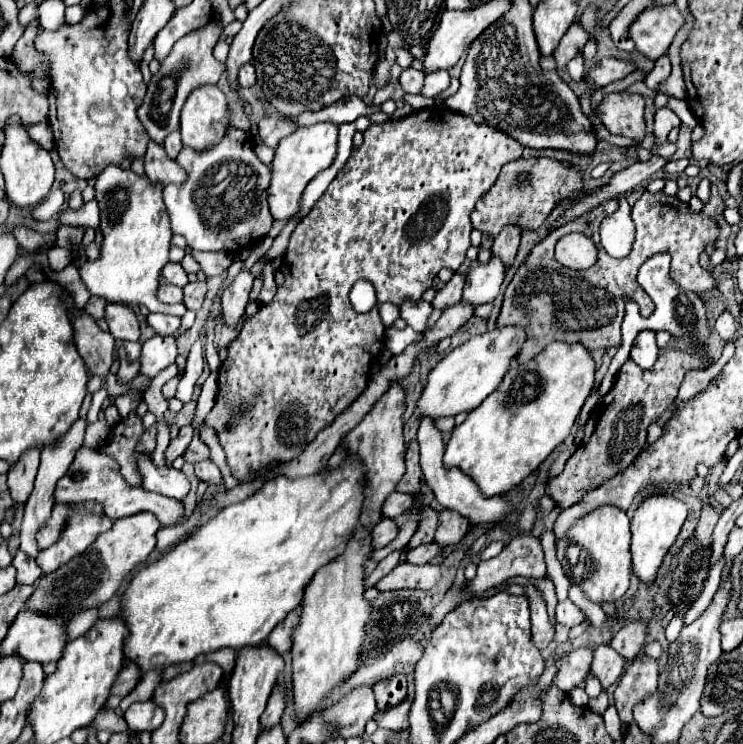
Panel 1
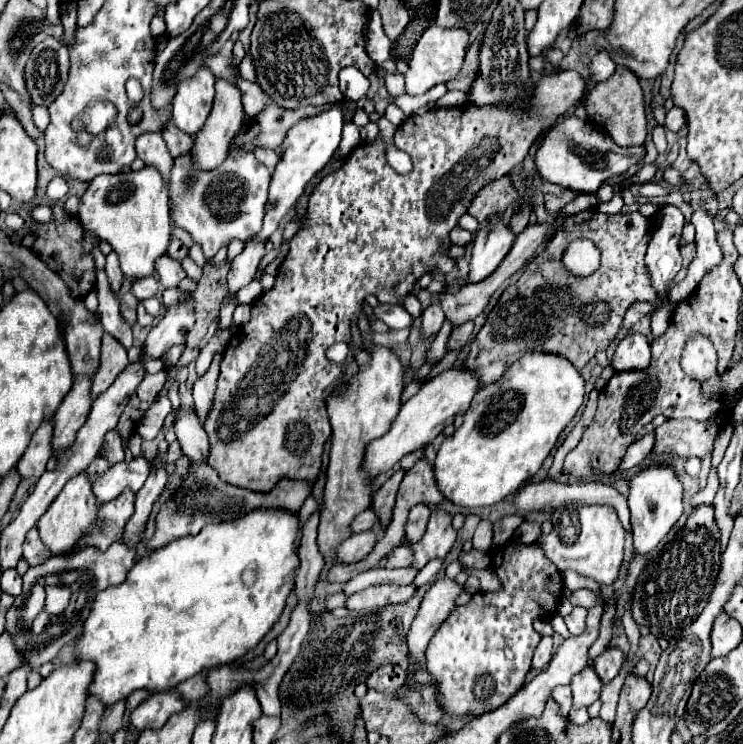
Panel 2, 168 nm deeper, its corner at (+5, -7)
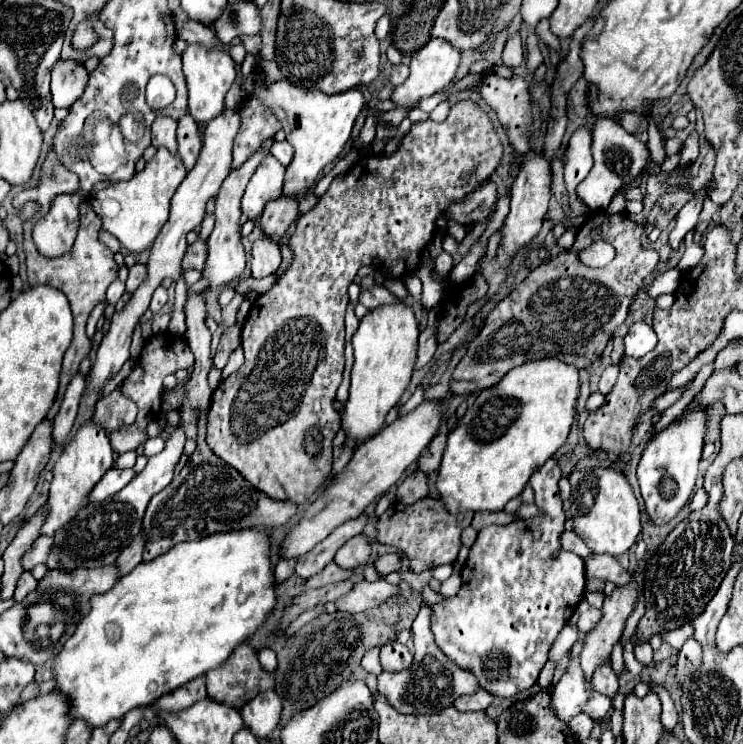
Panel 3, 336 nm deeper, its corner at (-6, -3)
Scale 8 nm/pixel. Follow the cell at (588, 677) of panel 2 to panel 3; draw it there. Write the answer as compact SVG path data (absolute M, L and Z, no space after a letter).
M580 656L569 661L567 673L559 679L559 685L551 691L551 709L553 713L569 723L579 713L589 713L595 721L603 719L611 709L611 699L599 695L583 677Z

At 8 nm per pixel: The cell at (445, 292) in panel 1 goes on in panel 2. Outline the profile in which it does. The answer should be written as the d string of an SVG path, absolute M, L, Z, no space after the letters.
M432 303L422 313L422 335L436 335L444 323L444 311L438 303Z

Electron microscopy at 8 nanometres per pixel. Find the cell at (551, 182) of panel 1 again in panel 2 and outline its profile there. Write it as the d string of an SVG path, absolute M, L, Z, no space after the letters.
M506 175L500 177L492 183L488 183L486 187L482 187L476 197L472 199L468 213L478 219L480 223L488 221L492 215L504 213L508 209L508 205L516 203L516 185L514 181Z

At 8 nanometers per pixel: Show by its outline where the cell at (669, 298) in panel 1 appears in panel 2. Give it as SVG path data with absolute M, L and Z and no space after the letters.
M664 205L660 209L660 221L656 233L652 233L652 241L648 243L646 251L646 269L650 275L650 285L660 299L660 307L670 307L670 313L676 309L678 303L668 299L668 287L674 281L676 273L682 267L680 257L680 233L684 227L684 215L674 205Z

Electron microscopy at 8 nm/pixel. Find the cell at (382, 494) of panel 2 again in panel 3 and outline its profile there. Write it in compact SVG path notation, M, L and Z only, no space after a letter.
M421 499L413 505L393 503L377 521L377 541L385 545L393 545L401 555L409 559L409 569L413 573L427 571L431 567L453 563L461 549L461 531L471 525L473 513L457 513L451 515L445 511L439 499Z

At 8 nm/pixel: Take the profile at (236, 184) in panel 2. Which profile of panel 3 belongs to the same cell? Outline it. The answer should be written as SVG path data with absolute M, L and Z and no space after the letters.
M267 155L261 161L261 165L255 169L255 173L245 189L245 195L241 201L243 215L247 215L249 219L257 219L257 215L263 211L265 203L271 199L277 199L281 195L283 175L285 175L285 167L273 155Z

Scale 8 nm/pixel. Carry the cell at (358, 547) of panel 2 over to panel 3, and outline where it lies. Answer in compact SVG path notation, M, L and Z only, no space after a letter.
M355 535L337 551L335 563L343 569L355 569L369 559L369 553L371 545L367 543L367 539L363 535Z

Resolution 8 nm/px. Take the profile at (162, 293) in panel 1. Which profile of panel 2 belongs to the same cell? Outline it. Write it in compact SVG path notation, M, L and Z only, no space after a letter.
M148 277L148 279L138 279L134 285L132 285L132 293L142 301L142 299L150 299L150 297L156 297L156 291L158 291L158 283L154 277Z

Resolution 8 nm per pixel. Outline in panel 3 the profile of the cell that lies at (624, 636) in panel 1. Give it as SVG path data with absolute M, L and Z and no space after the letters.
M603 663L603 665L599 665L599 667L595 669L595 673L593 673L593 677L591 677L591 683L593 683L595 691L607 695L609 699L611 699L611 697L617 693L617 689L619 689L619 679L617 679L617 675L613 673L613 669L611 669L609 663Z

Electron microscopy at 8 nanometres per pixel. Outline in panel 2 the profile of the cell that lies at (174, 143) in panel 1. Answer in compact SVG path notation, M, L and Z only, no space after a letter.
M172 121L162 129L162 137L164 137L172 157L178 157L184 151L190 151L190 147L194 145L194 139L190 135L184 135Z

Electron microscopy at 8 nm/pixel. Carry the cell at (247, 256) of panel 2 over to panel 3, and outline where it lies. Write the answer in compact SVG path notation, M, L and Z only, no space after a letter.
M281 195L273 201L267 203L263 209L263 217L259 221L265 237L279 237L287 231L287 227L297 219L299 207L297 207L297 197L293 195Z

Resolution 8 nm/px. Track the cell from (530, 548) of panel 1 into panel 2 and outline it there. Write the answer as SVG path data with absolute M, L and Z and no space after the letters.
M442 577L434 581L434 585L428 589L428 593L422 599L420 611L408 633L410 655L416 655L422 661L422 673L416 675L418 683L432 683L430 675L424 669L424 651L434 631L438 631L438 627L448 619L448 615L456 607L456 599L462 591L464 587L458 581Z

